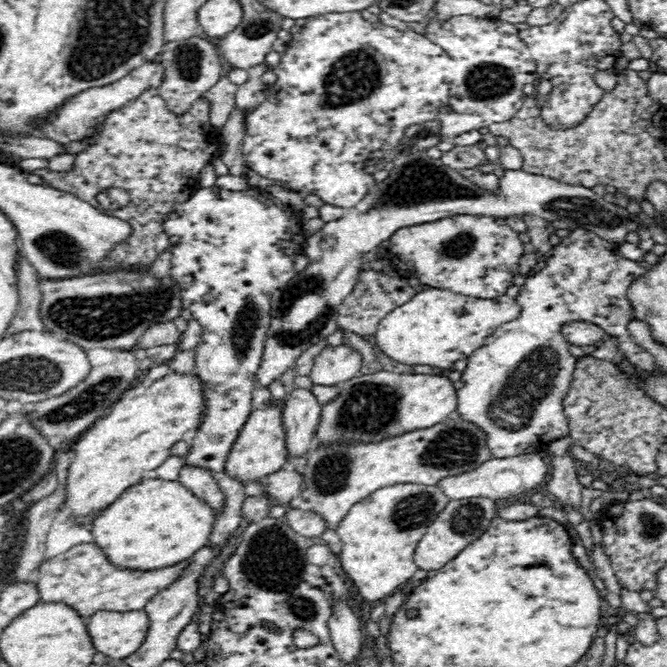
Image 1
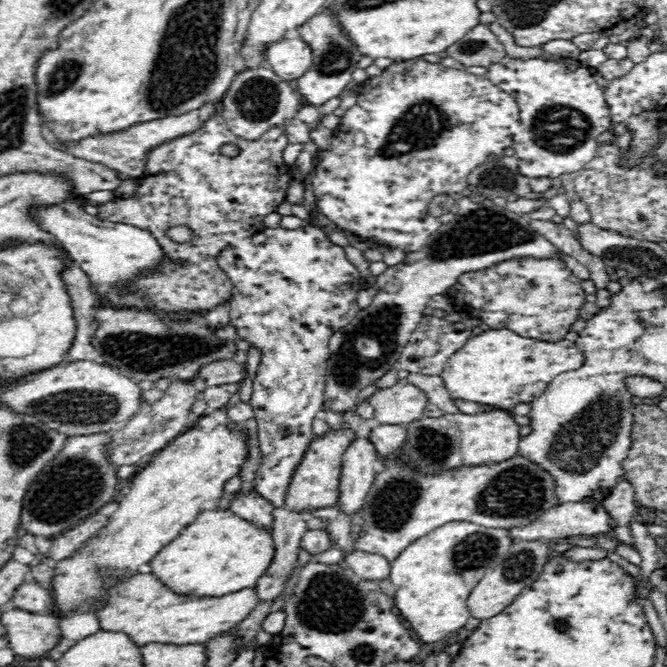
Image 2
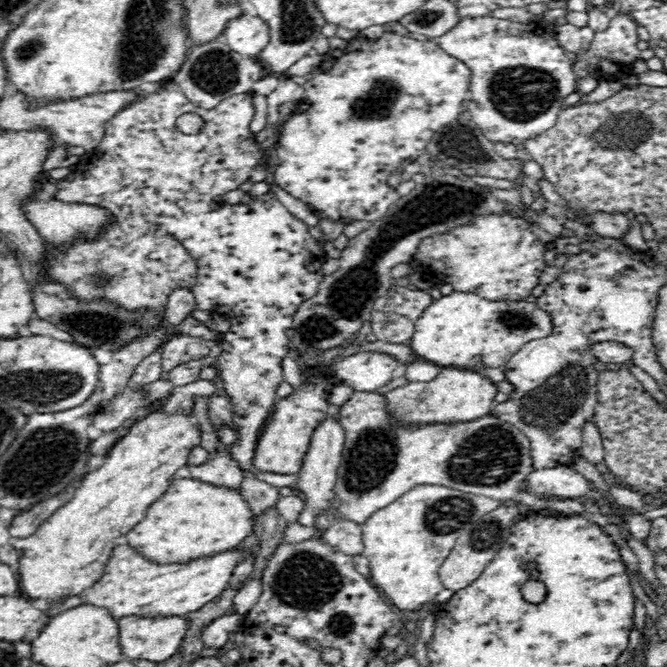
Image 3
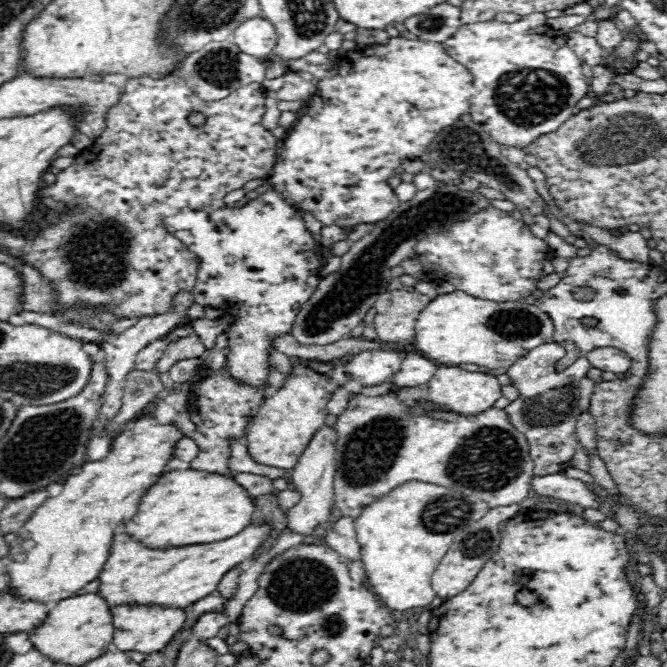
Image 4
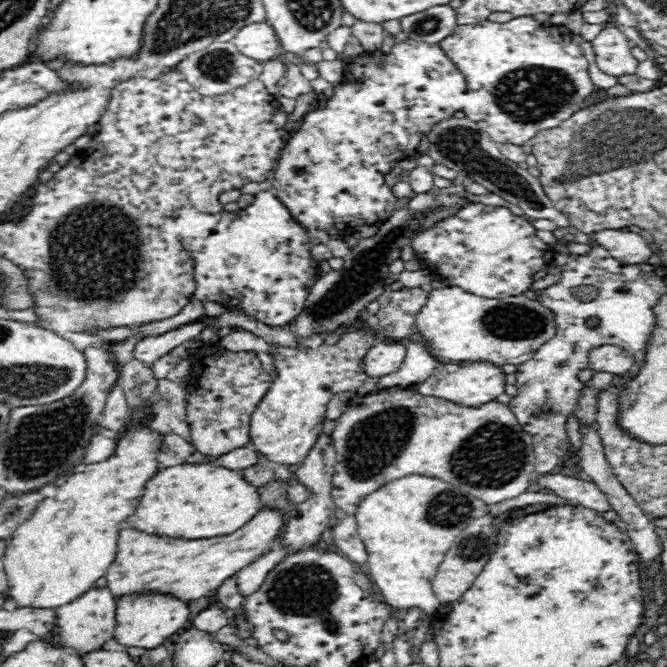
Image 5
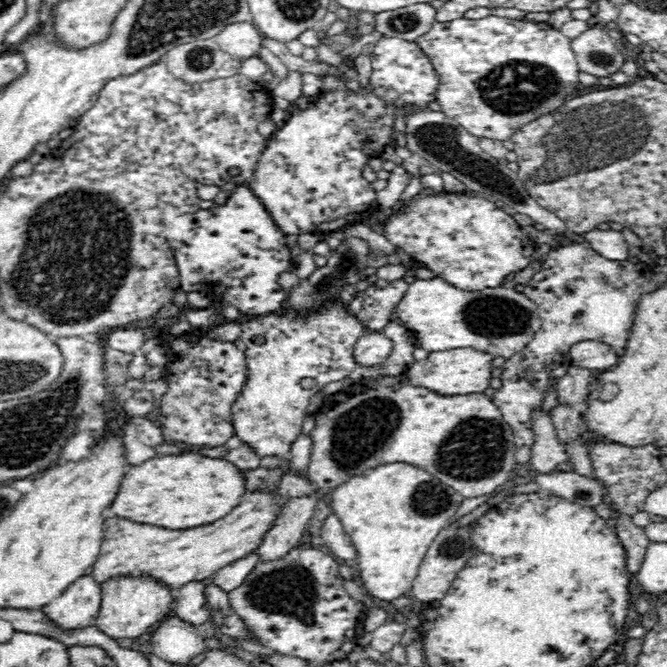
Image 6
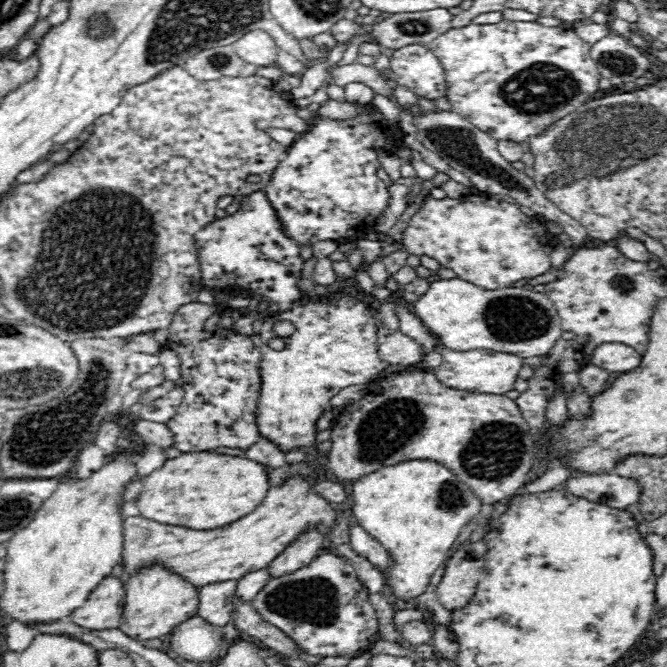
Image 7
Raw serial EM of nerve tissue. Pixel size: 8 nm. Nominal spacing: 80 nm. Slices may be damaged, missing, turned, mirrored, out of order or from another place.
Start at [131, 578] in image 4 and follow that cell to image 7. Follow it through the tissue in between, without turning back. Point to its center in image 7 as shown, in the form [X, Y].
[226, 554]

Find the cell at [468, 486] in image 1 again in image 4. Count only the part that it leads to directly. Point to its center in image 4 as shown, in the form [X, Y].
[554, 485]

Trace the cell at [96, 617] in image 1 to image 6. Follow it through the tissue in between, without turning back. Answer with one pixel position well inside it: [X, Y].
[131, 604]

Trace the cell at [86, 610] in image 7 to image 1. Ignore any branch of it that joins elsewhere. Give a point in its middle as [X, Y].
[51, 643]

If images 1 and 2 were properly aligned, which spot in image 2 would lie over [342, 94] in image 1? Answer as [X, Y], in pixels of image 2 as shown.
[411, 137]

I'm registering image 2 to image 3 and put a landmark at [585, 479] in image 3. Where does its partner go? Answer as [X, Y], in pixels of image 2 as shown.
[616, 514]

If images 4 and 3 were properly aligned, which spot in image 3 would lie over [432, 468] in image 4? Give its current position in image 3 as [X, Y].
[437, 465]

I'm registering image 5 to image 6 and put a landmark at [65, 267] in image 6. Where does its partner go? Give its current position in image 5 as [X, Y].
[84, 273]

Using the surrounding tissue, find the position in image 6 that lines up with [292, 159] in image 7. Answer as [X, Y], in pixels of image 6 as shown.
[274, 154]

